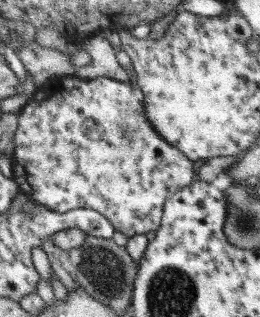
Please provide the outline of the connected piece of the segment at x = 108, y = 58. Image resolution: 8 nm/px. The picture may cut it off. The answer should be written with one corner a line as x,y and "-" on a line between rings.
102,34
90,36
84,43
84,49
92,61
90,64
77,69
77,73
75,73
77,77
88,79
109,77
120,82
129,81
127,69
117,61
115,47

